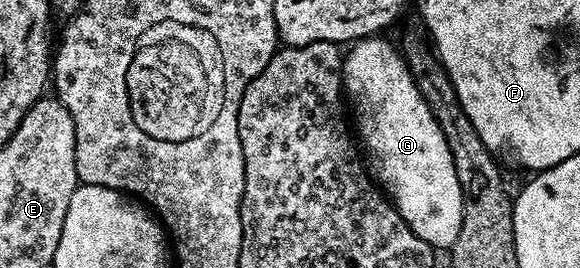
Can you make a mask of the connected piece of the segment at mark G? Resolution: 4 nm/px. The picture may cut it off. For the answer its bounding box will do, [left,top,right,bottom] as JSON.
[341,35,463,250]

